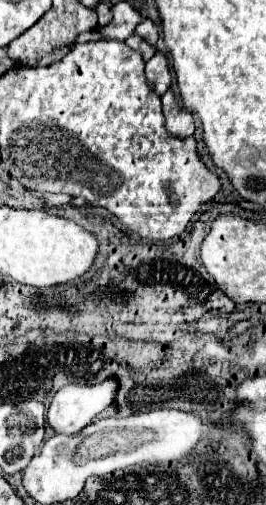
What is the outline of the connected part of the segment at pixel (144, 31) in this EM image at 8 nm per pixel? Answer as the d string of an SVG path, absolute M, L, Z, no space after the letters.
M143 18L143 22L135 28L135 34L141 36L141 38L145 38L151 46L155 46L155 42L157 42L157 38L159 38L159 32L157 32L155 24L153 24L149 18Z

